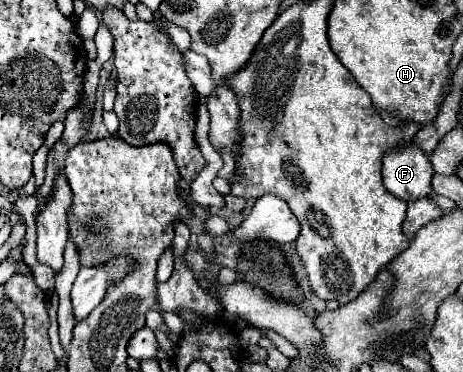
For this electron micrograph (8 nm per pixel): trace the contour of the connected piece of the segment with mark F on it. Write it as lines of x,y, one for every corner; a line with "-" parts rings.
407,143
401,151
383,159
383,185
401,201
415,201
431,195
433,169
429,157

